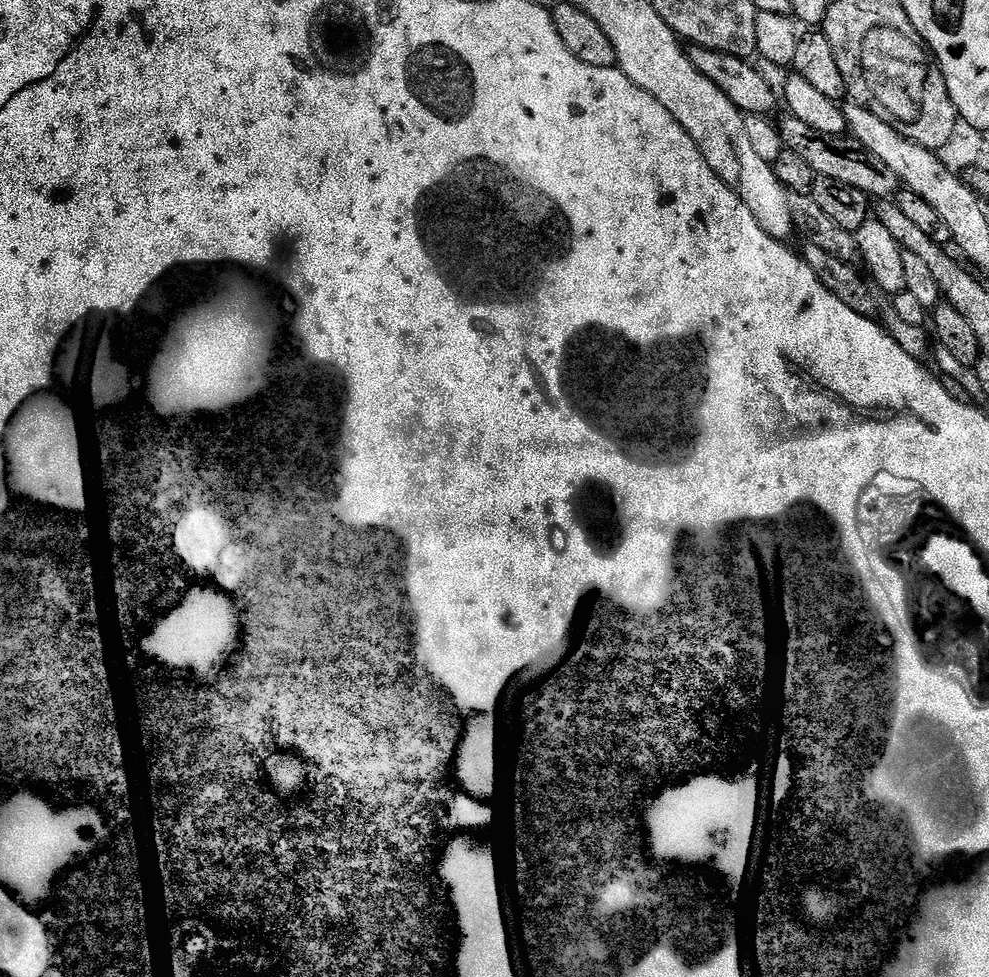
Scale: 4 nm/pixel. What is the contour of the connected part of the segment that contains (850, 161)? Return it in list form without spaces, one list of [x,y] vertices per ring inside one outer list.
[[[785,115],[784,121],[779,121],[780,137],[787,151],[798,154],[808,163],[810,170],[814,170],[817,176],[834,178],[838,182],[846,182],[846,186],[854,186],[854,190],[862,190],[870,198],[895,197],[901,187],[901,181],[890,170],[886,163],[882,162],[877,155],[855,139],[851,134],[835,136],[834,134],[819,133],[811,126],[806,126],[801,119]]]

